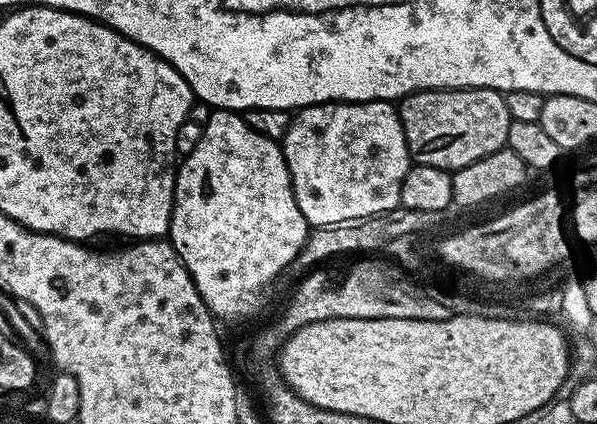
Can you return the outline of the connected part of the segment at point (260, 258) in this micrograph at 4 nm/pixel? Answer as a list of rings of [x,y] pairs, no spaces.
[[[219,109],[211,112],[212,116],[204,123],[204,132],[200,140],[192,147],[192,152],[179,164],[178,171],[181,176],[192,175],[192,195],[177,194],[172,202],[172,220],[168,223],[167,238],[173,249],[176,250],[178,258],[184,262],[184,268],[190,273],[198,293],[204,299],[204,303],[217,320],[223,319],[248,319],[260,307],[260,294],[279,277],[285,270],[291,268],[292,262],[298,257],[304,242],[308,240],[309,226],[298,209],[298,201],[294,197],[294,189],[290,181],[288,166],[284,160],[283,146],[277,140],[266,137],[254,129],[250,129],[247,118],[243,114],[234,111],[221,111]]]

